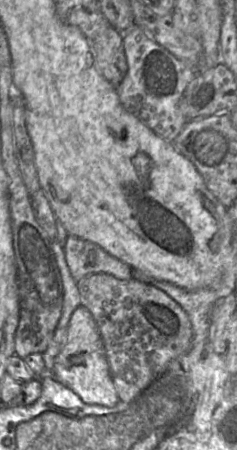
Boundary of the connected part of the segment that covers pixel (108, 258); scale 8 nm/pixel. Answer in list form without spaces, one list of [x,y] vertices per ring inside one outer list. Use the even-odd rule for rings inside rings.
[[[69,235],[64,247],[71,275],[78,283],[88,275],[105,273],[119,280],[133,278],[133,269],[95,243]]]

